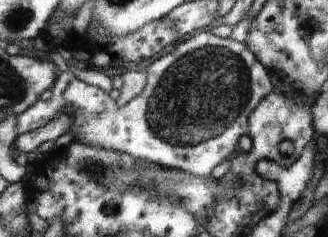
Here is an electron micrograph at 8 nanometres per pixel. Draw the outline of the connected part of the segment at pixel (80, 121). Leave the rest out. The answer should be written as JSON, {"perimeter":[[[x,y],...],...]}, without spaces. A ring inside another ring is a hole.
{"perimeter":[[[210,31],[196,32],[188,38],[188,40],[177,42],[171,49],[167,49],[167,51],[163,52],[158,59],[153,60],[150,65],[145,68],[144,73],[146,75],[146,86],[144,86],[144,90],[142,90],[140,95],[124,104],[124,106],[116,106],[115,101],[111,99],[102,88],[87,84],[78,79],[70,70],[59,72],[50,89],[52,92],[51,98],[47,101],[36,101],[34,106],[31,106],[17,116],[16,126],[18,126],[18,135],[40,129],[41,126],[46,126],[49,122],[56,120],[56,118],[60,118],[62,114],[72,114],[72,116],[74,116],[74,122],[72,122],[70,132],[74,133],[74,141],[76,142],[82,142],[82,144],[86,144],[86,146],[94,146],[94,148],[98,148],[98,150],[102,148],[102,150],[108,149],[116,150],[116,152],[125,152],[136,160],[142,160],[142,162],[151,160],[159,167],[184,170],[194,174],[194,176],[198,176],[198,178],[206,178],[206,176],[210,176],[212,170],[214,170],[218,164],[232,158],[232,156],[240,150],[238,140],[248,132],[248,117],[250,116],[250,112],[252,112],[252,110],[260,104],[260,101],[266,98],[266,96],[272,92],[272,88],[274,88],[274,84],[272,84],[272,80],[270,79],[272,73],[258,62],[258,58],[248,50],[246,44],[239,43],[230,37],[217,37],[210,33]]]}

